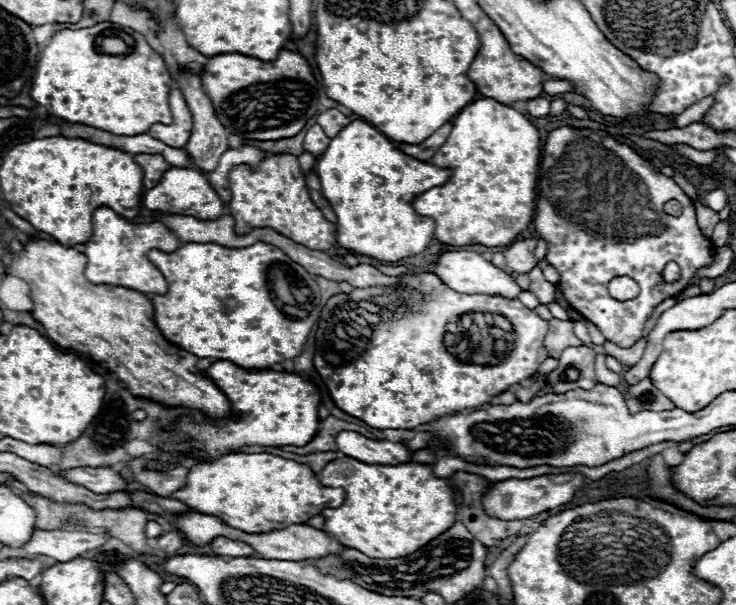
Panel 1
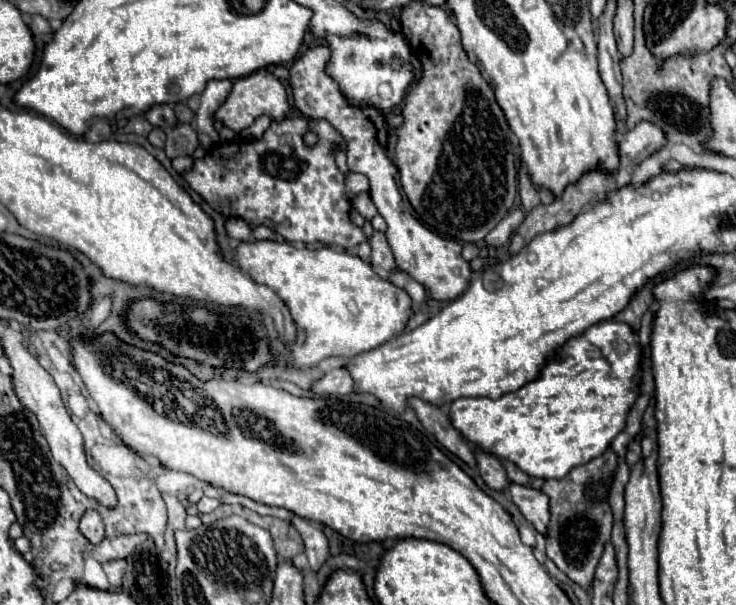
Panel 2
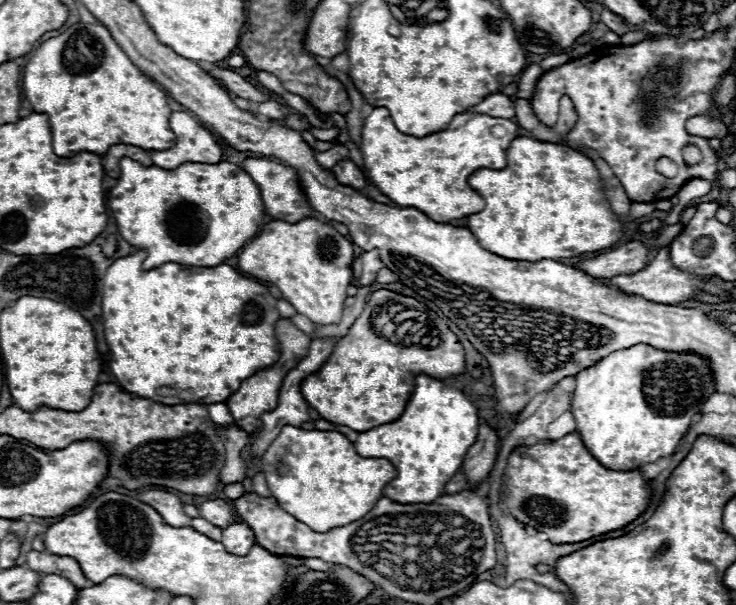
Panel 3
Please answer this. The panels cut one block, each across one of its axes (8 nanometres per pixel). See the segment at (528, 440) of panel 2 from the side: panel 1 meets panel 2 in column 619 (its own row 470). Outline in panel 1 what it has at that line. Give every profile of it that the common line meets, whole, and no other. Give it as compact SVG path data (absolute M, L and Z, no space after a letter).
M336 458L324 466L324 470L318 474L318 480L324 486L340 486L346 490L344 504L336 510L322 510L322 516L326 518L324 530L332 534L340 544L360 550L362 554L370 558L402 558L412 552L416 552L420 546L428 544L432 538L440 536L444 530L448 530L456 522L456 504L454 504L454 492L446 478L434 476L432 464L364 464L356 458Z

